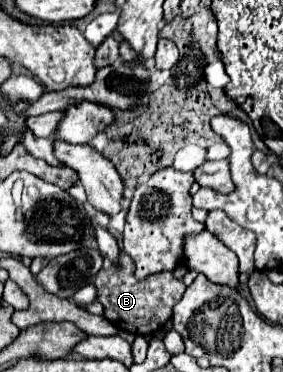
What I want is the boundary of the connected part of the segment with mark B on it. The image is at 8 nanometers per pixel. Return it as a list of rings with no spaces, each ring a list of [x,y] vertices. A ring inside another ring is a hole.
[[[124,251],[119,253],[119,263],[115,269],[101,269],[93,281],[97,289],[97,301],[105,309],[105,319],[109,319],[113,325],[117,325],[123,331],[129,331],[133,335],[151,335],[163,329],[163,325],[171,319],[171,309],[177,301],[181,301],[185,293],[185,283],[175,279],[171,271],[165,273],[153,273],[145,279],[137,279],[133,275],[135,271],[134,261]]]

